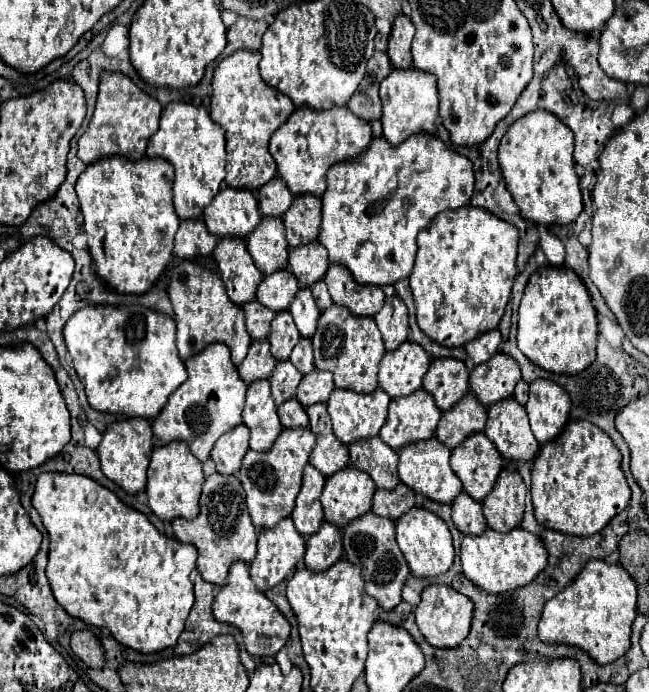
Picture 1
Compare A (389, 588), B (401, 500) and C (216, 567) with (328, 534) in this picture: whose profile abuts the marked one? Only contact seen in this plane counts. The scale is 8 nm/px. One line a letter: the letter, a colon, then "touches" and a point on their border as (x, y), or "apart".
A: touches (342, 543)
B: apart
C: apart

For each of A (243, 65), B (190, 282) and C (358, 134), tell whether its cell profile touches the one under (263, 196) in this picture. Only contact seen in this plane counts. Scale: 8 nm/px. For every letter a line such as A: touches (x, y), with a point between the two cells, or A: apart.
A: touches (266, 183)
B: apart
C: touches (285, 183)

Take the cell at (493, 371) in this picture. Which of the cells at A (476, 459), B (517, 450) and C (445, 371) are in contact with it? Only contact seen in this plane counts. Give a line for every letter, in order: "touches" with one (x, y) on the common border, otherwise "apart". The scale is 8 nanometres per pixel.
A: apart
B: touches (500, 401)
C: touches (468, 379)

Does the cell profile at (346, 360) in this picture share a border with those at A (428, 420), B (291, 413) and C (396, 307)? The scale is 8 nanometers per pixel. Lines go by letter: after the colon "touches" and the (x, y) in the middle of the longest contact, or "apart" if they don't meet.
A: apart
B: apart
C: touches (380, 333)

